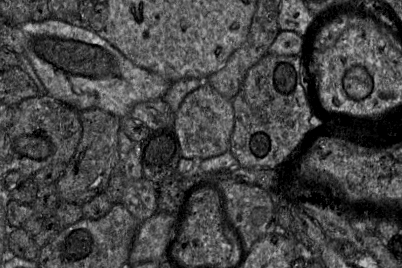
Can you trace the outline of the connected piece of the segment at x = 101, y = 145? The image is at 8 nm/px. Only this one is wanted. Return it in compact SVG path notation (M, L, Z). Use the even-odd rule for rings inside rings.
M99 108L79 112L82 125L80 141L65 171L55 183L60 201L83 205L97 194L104 192L112 172L121 160L118 146L120 119Z

